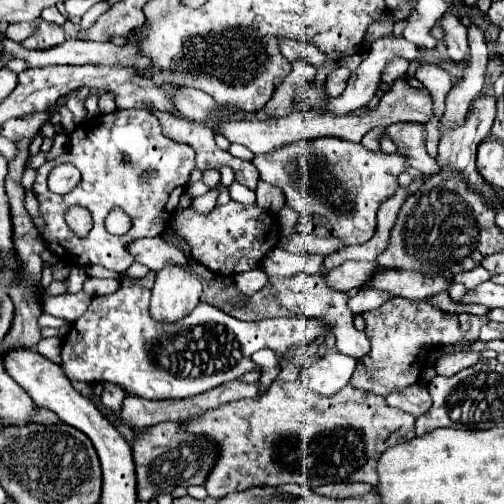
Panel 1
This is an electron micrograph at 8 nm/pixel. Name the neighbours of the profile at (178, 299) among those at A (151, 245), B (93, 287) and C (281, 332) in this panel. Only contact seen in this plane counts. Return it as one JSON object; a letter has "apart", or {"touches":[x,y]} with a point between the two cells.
{"A":{"touches":[171,265]},"B":"apart","C":{"touches":[166,321]}}

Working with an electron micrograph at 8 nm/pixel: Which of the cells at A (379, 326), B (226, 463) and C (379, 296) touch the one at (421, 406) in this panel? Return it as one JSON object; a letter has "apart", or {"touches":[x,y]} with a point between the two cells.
{"A":{"touches":[401,386]},"B":{"touches":[398,408]},"C":"apart"}

